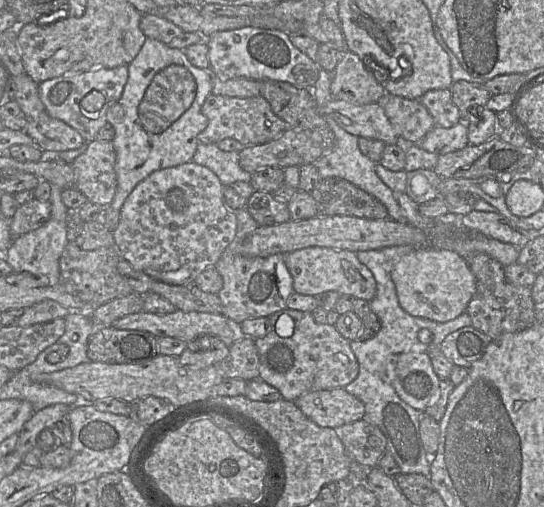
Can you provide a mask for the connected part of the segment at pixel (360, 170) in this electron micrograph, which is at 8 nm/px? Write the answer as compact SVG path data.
M325 117L325 120L334 134L335 144L315 163L320 177L322 179L342 178L351 182L379 200L386 207L390 219L400 223L407 223L405 212L400 207L395 197L395 193L378 177L375 172L376 163L361 152L358 146L358 137L344 130L332 117Z

